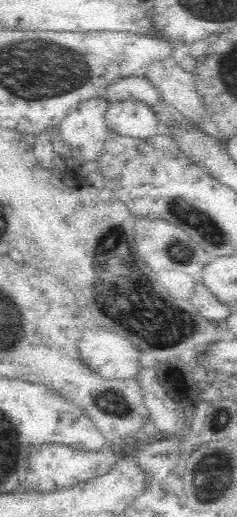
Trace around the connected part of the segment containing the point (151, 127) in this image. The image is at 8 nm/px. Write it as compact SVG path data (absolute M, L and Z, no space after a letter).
M136 100L109 102L105 122L114 134L140 139L152 137L161 130L154 110Z

